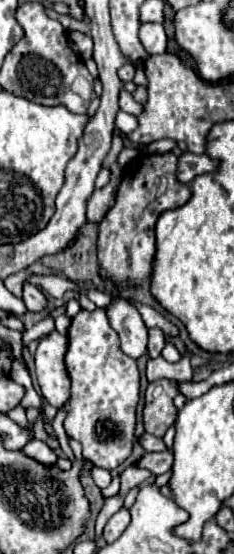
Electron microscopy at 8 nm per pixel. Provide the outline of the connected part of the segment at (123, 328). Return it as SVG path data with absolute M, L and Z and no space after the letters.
M113 296L105 308L111 326L121 338L121 350L131 358L147 354L147 328L139 310L123 296Z

